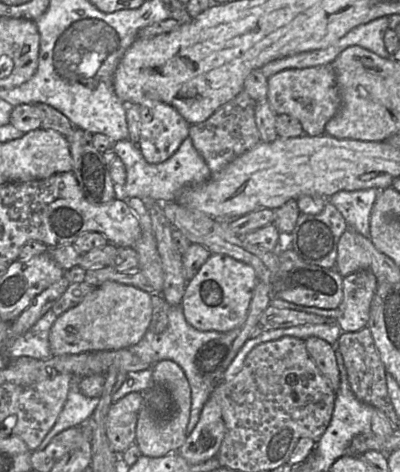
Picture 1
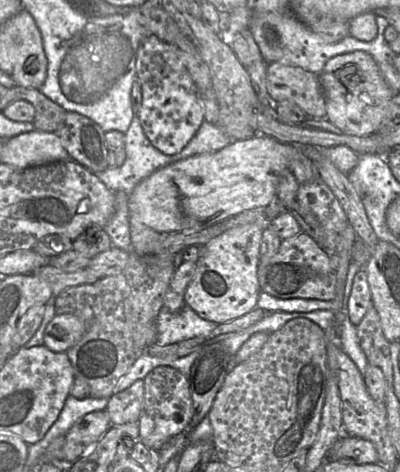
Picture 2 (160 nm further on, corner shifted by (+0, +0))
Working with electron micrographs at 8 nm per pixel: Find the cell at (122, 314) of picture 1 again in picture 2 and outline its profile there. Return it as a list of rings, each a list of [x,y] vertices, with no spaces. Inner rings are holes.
[[[56,315],[44,330],[43,345],[53,352],[67,352],[81,340],[85,331],[85,325],[79,317]]]

